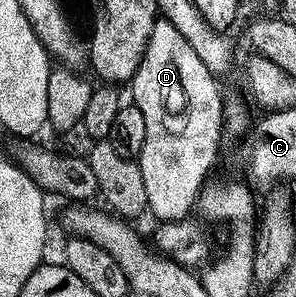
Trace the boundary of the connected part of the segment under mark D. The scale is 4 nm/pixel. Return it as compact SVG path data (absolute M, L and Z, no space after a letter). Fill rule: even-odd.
M161 18L155 19L148 46L142 55L140 66L134 79L129 81L128 88L134 91L132 103L144 114L144 146L137 156L140 174L144 174L144 194L149 215L155 216L155 221L182 220L191 215L197 205L198 197L207 183L206 175L214 164L218 143L224 137L224 121L222 105L224 95L218 89L219 81L200 62L196 50L184 42L180 30L172 26L172 22Z

